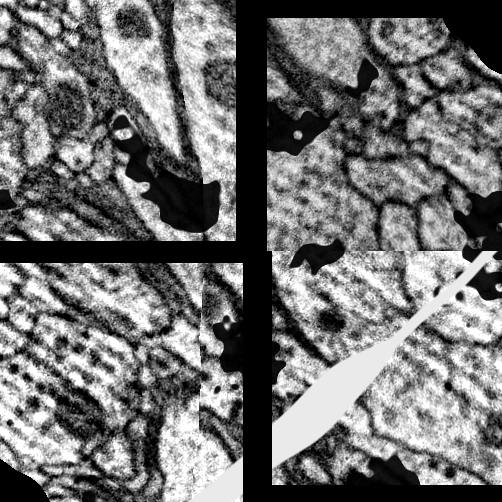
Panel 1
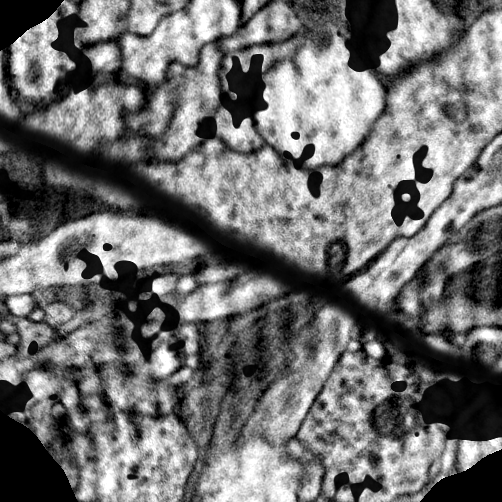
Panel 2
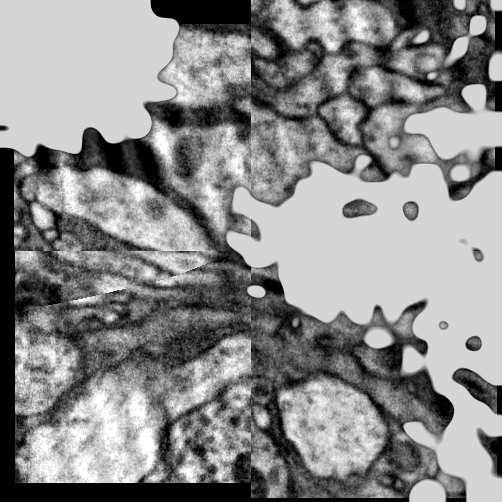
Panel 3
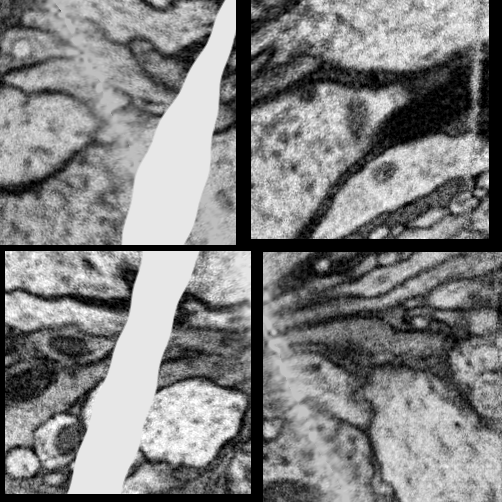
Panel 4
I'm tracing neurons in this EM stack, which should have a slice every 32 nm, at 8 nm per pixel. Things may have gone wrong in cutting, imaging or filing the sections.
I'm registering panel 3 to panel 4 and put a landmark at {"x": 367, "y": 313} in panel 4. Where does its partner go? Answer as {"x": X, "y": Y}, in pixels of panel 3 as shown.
{"x": 169, "y": 303}

